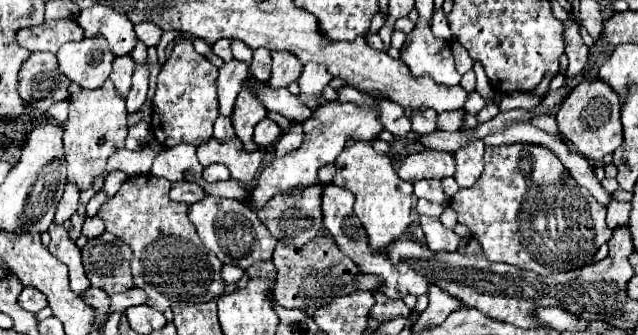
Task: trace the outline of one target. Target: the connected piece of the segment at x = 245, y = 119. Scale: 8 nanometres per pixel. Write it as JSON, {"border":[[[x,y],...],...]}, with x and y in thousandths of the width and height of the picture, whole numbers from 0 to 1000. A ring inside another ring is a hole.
{"border":[[[395,233],[386,257],[379,257],[373,293],[370,293],[370,316],[367,316],[367,340],[364,340],[364,370],[370,388],[370,406],[382,424],[382,442],[401,448],[404,436],[395,424],[395,388],[398,376],[417,352],[420,328],[414,322],[414,310],[404,299],[404,287],[398,287],[401,275],[395,275],[395,263],[389,257],[417,257],[417,245],[408,245],[401,233]]]}

